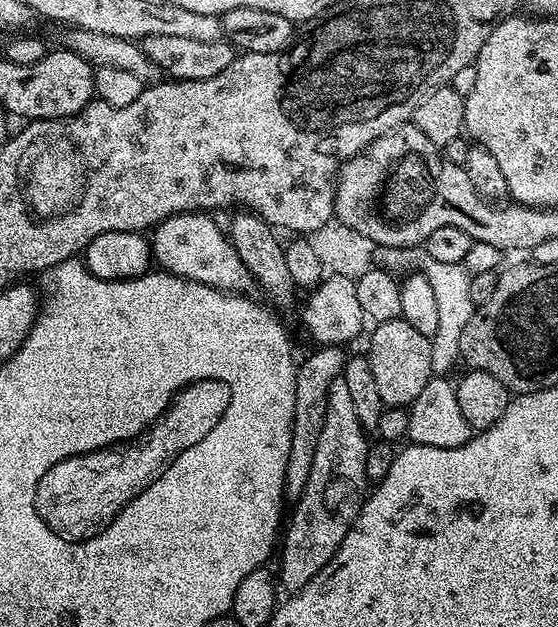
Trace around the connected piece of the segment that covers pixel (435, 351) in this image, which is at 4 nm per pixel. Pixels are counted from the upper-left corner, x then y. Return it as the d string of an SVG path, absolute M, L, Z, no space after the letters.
M387 246L386 249L380 250L376 254L376 260L382 262L382 269L390 270L395 274L418 271L432 284L436 294L436 302L439 304L439 324L437 332L432 337L431 370L433 375L449 375L456 362L459 363L462 331L470 322L470 316L475 310L470 295L469 280L471 275L462 264L439 263L420 246Z

